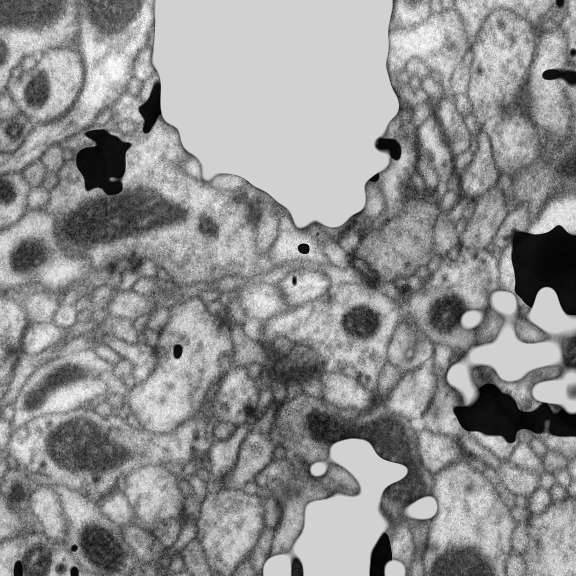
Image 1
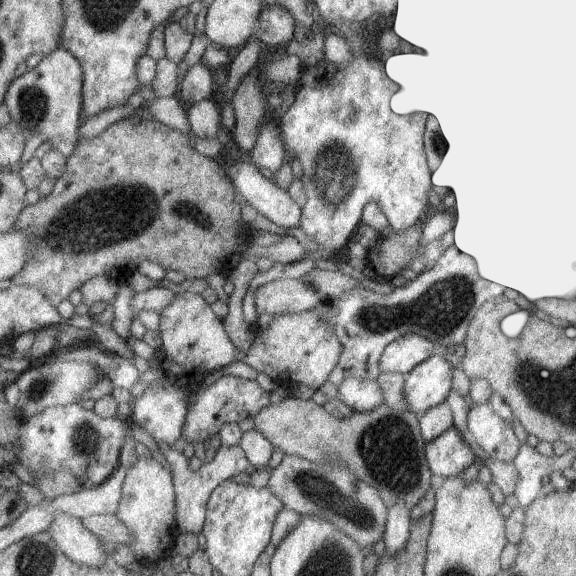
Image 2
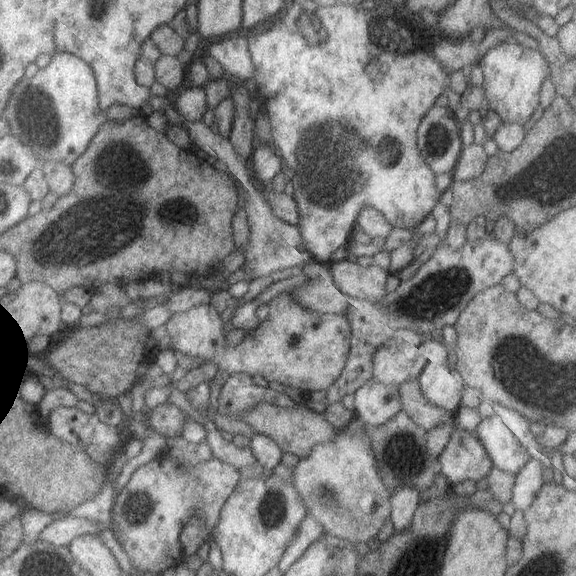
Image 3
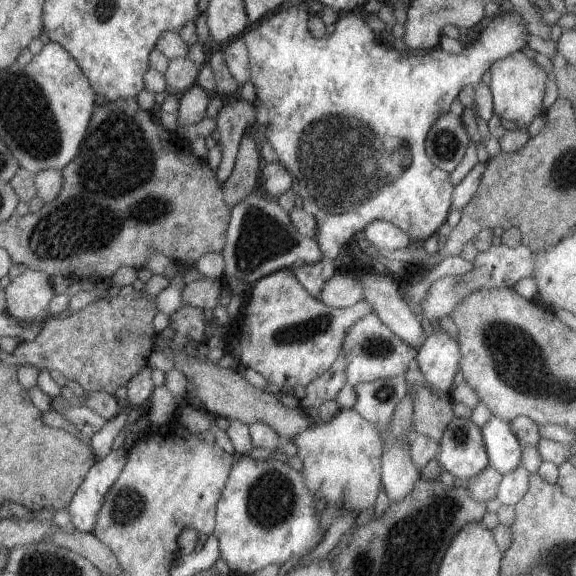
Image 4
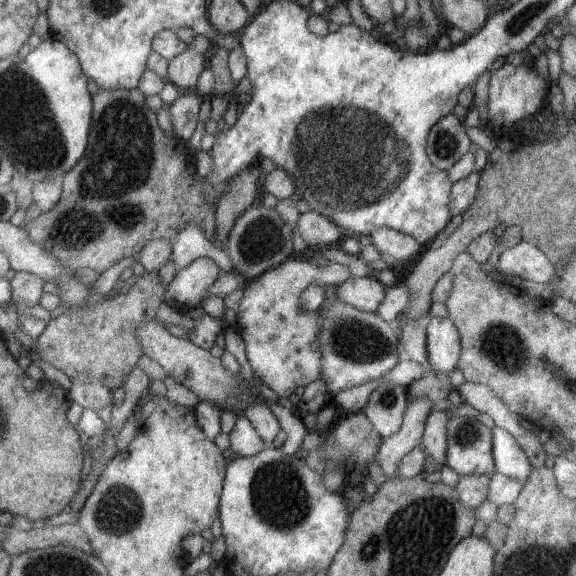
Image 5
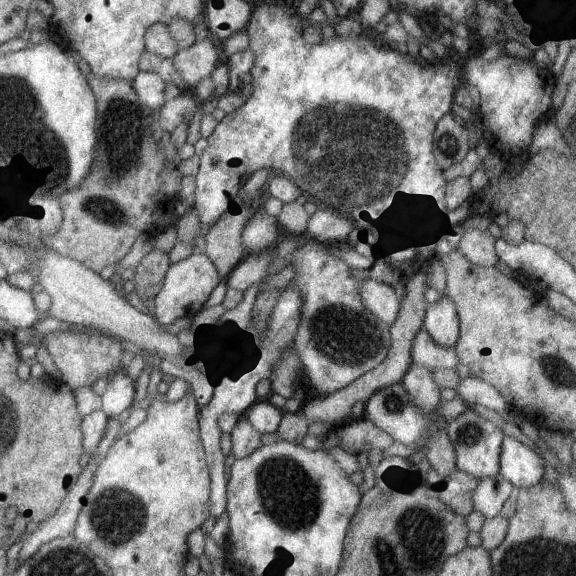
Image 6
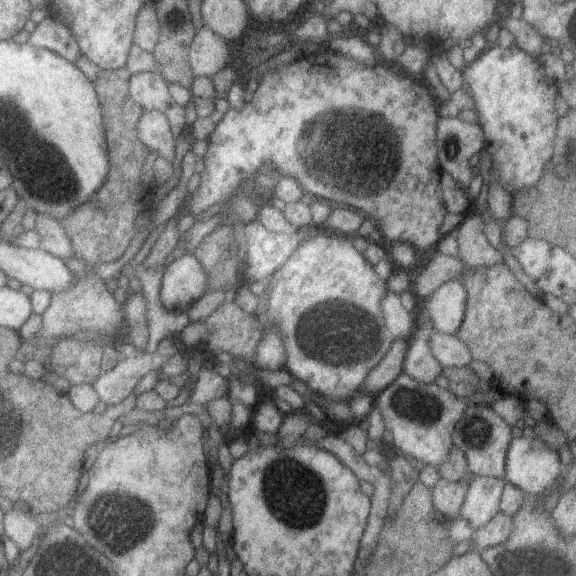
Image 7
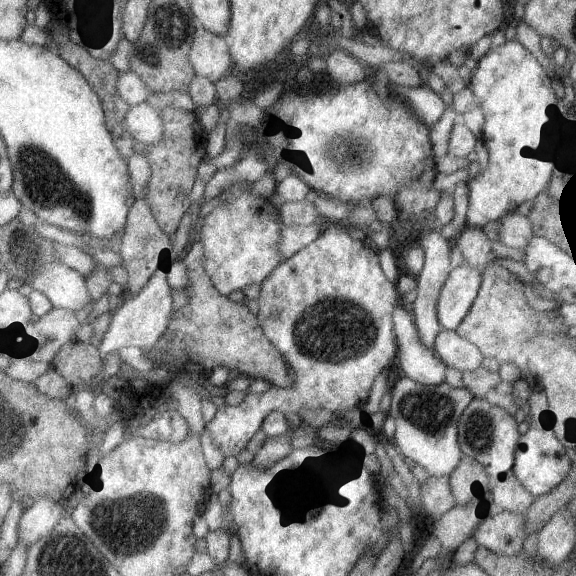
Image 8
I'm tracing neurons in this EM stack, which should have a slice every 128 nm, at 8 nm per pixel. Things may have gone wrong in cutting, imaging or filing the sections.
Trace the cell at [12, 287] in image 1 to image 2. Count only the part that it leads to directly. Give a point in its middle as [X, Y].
[1, 257]

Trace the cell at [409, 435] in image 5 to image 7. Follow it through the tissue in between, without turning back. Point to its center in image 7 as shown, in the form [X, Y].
[421, 364]

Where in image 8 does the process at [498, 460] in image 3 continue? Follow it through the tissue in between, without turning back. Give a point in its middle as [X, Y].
[540, 463]

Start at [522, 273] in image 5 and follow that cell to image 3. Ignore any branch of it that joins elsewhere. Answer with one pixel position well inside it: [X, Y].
[434, 297]

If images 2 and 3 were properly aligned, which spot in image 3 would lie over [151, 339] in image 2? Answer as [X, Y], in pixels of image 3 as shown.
[158, 345]

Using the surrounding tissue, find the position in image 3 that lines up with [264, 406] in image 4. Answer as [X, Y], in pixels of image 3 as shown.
[271, 412]

